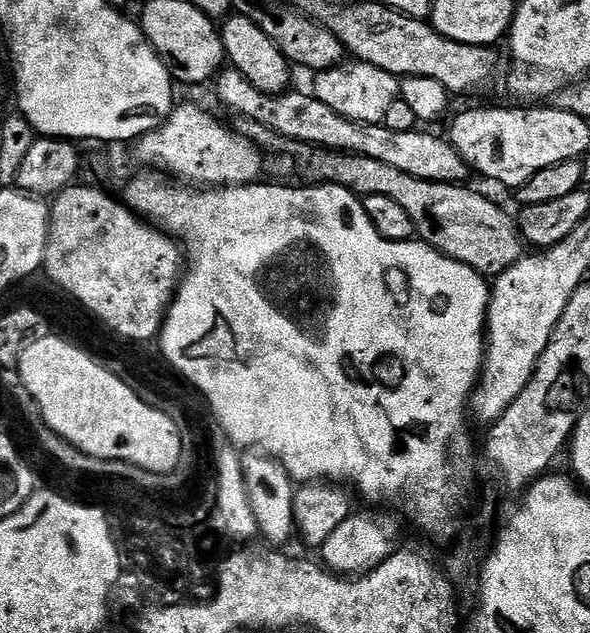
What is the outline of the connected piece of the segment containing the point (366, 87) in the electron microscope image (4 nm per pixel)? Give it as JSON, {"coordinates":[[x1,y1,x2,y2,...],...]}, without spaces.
{"coordinates":[[346,60,340,66,320,71,311,86,311,92,327,108,339,112,339,116,347,116,347,120,355,120,363,124,382,124,387,111,395,100,401,97,401,79,391,72,383,72,383,68,375,68,375,64,367,64,356,60]]}

